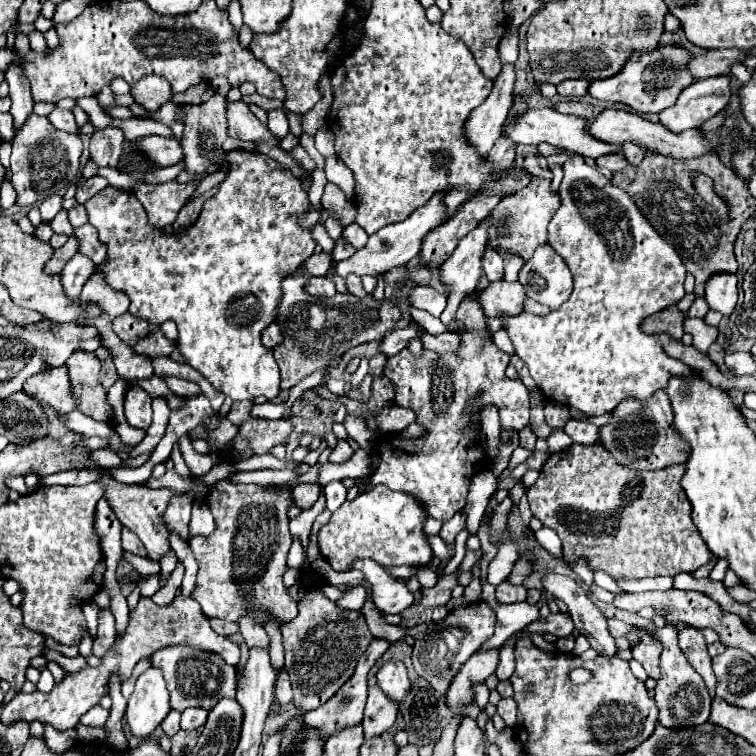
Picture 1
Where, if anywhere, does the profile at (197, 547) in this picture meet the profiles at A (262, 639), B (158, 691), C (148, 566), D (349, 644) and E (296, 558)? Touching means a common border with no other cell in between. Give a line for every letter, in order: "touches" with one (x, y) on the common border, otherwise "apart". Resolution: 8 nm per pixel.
A: touches (251, 617)
B: apart
C: apart
D: touches (294, 617)
E: touches (288, 553)

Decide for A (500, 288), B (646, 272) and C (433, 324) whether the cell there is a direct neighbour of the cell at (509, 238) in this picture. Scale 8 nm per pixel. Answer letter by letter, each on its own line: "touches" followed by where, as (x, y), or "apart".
A: apart
B: touches (552, 214)
C: apart

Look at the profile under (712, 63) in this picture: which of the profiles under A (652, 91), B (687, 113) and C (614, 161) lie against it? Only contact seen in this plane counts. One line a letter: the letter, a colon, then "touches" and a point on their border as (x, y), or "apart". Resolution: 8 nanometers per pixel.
A: touches (689, 70)
B: touches (711, 76)
C: apart

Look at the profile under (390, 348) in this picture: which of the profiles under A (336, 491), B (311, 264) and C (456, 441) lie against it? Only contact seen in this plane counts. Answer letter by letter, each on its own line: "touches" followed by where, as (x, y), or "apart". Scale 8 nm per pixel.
A: apart
B: apart
C: touches (398, 351)

